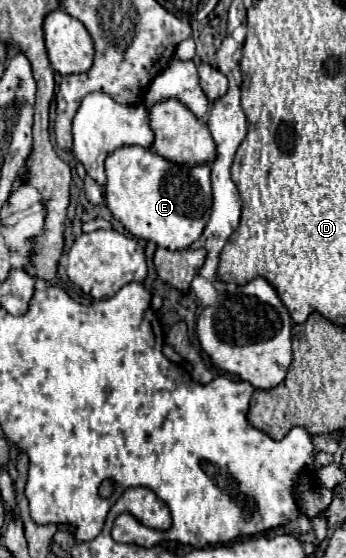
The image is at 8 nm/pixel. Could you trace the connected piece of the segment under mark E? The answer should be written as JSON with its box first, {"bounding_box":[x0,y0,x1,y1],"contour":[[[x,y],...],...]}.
{"bounding_box":[106,147,212,249],"contour":[[[120,147],[106,159],[106,207],[112,217],[118,219],[134,237],[154,241],[164,249],[188,249],[204,231],[210,209],[212,209],[212,187],[210,187],[210,165],[184,167],[170,163],[158,153],[142,147]]]}

